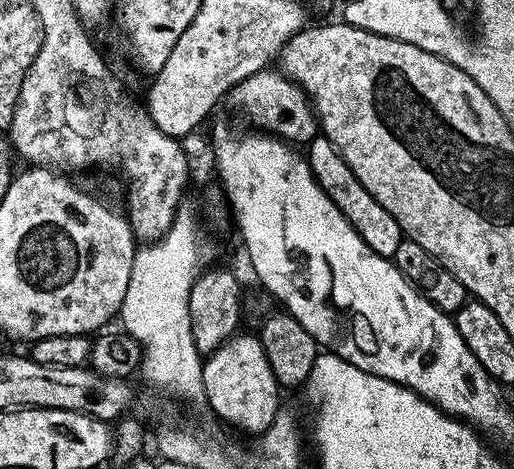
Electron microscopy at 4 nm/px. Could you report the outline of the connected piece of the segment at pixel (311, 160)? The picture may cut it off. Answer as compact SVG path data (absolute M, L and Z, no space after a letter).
M317 135L312 141L307 142L305 156L321 191L325 191L325 195L329 195L329 199L333 199L333 203L337 203L341 215L345 215L345 219L349 219L349 223L357 231L357 235L361 235L361 239L365 239L365 243L370 249L377 251L377 255L392 258L397 247L400 247L404 240L401 227L397 223L397 219L393 219L393 215L389 215L389 211L385 211L385 207L381 207L381 203L377 203L377 199L373 199L373 195L369 195L369 191L365 191L361 179L357 179L357 175L353 175L349 163L345 163L345 159L339 154L337 147L333 147L333 143L328 137Z

